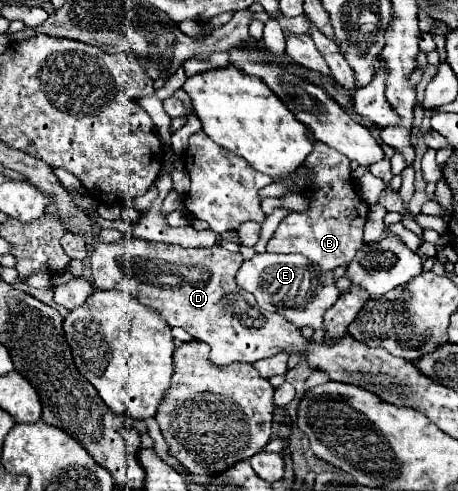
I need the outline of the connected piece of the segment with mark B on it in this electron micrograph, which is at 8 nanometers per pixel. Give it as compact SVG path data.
M313 139L313 151L307 157L305 165L299 167L299 173L313 171L311 185L305 189L311 193L307 199L311 209L303 213L291 211L275 229L273 237L267 243L269 253L301 253L321 271L333 271L339 265L347 265L355 253L363 247L363 227L367 221L369 207L357 195L349 159L339 151L333 151L321 141Z

